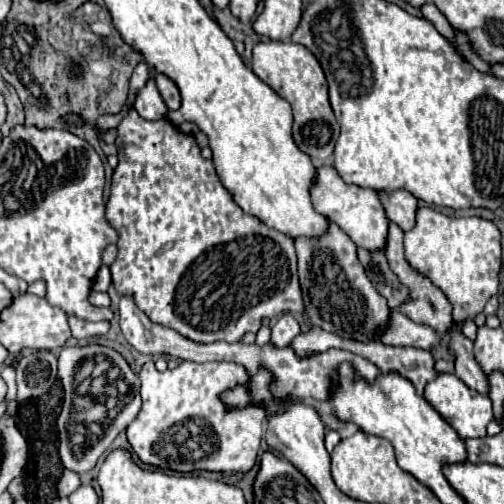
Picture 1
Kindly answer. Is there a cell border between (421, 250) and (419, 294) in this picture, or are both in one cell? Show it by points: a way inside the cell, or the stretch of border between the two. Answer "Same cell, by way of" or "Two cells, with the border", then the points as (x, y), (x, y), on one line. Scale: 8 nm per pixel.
Two cells, with the border (404, 231), (404, 256), (407, 263), (419, 275), (425, 276), (436, 288), (439, 288), (439, 291), (443, 292), (446, 300), (451, 304), (452, 317)

